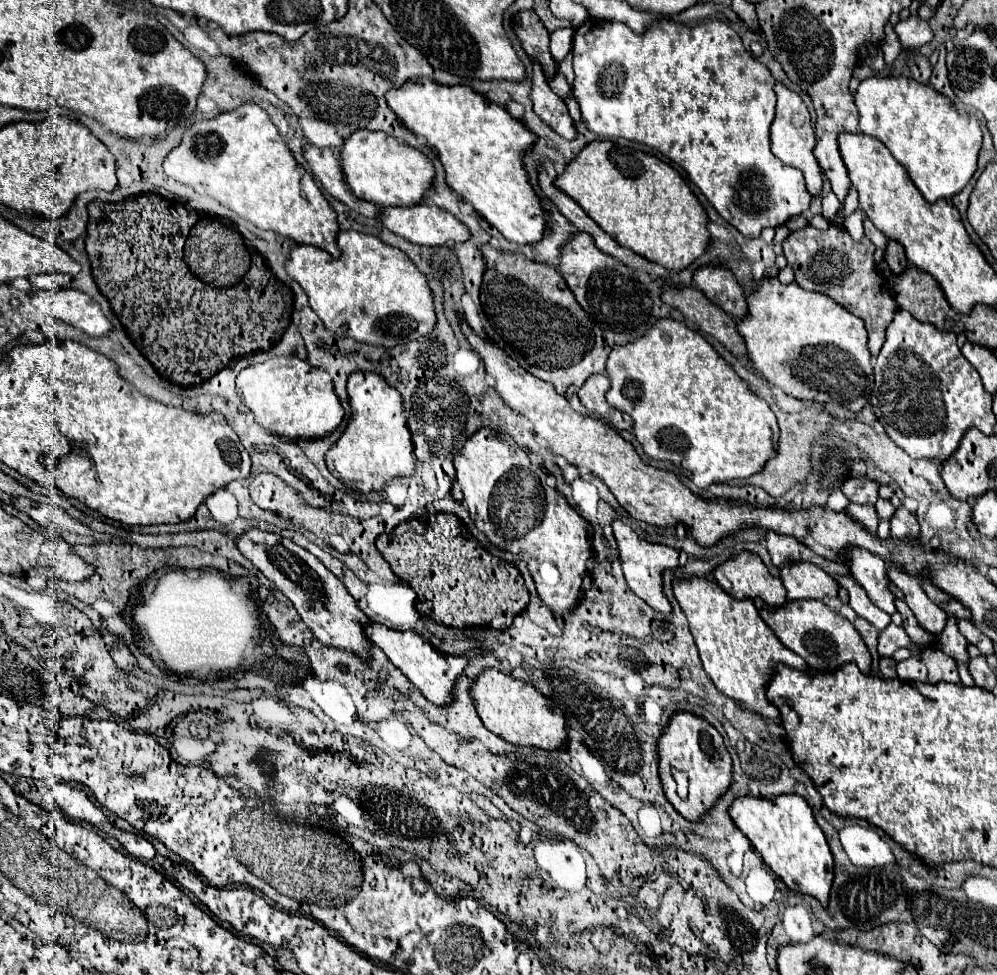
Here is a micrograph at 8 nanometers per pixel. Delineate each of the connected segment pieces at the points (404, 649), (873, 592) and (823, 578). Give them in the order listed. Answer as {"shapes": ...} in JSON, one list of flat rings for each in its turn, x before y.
{"shapes":[[[371,622,367,628,365,628,369,640,379,646,387,658,409,678,409,682,429,700,433,702,435,706,441,706,441,708,447,708,451,702,453,702,453,688,457,684,457,678,461,674,461,666,467,664,467,658,459,658,459,656,447,656,447,654,441,654,439,650,435,650,431,644,427,644,421,636,417,636,415,632,407,630,407,632,397,632,397,630,391,630,387,626,381,626,381,624,375,624]],[[845,548,845,566,853,578,865,588,875,606,887,614,895,614,895,594,891,592,891,580,887,578,887,564,877,554,863,548]],[[787,560,777,568,777,576,783,580,787,600,813,598,827,604,831,598,837,596,839,590,837,582,827,572,809,562]]]}

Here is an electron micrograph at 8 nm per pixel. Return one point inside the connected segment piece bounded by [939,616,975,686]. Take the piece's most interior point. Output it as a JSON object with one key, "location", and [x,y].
{"location":[951,641]}

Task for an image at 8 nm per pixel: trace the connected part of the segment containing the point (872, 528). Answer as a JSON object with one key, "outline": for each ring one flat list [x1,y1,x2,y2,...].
{"outline":[[849,504,845,508,845,514,855,520,857,524,861,524,869,534,877,534,877,512,875,508,867,508,867,506,857,506,857,504]]}

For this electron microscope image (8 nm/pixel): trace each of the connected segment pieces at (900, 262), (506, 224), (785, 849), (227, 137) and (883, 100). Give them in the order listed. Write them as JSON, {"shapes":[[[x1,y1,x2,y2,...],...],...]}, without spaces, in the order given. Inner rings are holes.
{"shapes":[[[889,242,887,250,885,250,885,262,889,264,889,268,891,268,891,272,895,276,903,274,905,268,907,268,907,258,905,258,903,246,897,244,897,242]],[[413,78,405,88,387,92,387,106,399,116,399,120,415,134,427,140,445,168,447,186,457,192,465,202,469,202,481,218,495,226,509,242,533,244,543,238,545,218,539,198,527,182,527,172,521,166,521,154,535,142,531,134,519,120,515,120,503,106,487,100,483,94,471,90,469,86,445,86,429,78]],[[783,794,771,800,739,798,733,802,729,812,737,828,751,840,767,866,787,884,789,890,815,896,821,906,827,906,835,878,833,854,809,804,801,796]],[[241,104,211,120,195,122,185,130,181,144,167,154,163,170,169,178,191,186,197,194,215,198,261,230,271,230,297,244,313,244,323,250,327,240,327,252,337,252,335,236,339,226,335,210,311,174,297,164,267,112,257,104]],[[885,76,885,78,867,78,859,84,855,94,855,104,859,110,859,130,881,140,891,154,905,166,913,184,921,190,927,202,949,200,959,194,971,176,977,170,977,154,981,148,981,128,979,120,971,112,957,110,949,98,935,92,927,84,919,84,913,78,905,76]]]}

